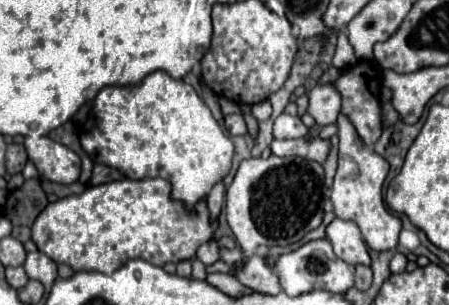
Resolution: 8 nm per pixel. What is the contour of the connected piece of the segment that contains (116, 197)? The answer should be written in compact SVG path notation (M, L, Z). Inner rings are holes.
M121 179L49 203L31 229L37 249L55 263L65 263L73 271L113 273L129 259L145 259L159 267L193 259L199 245L213 239L215 227L209 223L207 203L197 203L191 215L183 203L171 199L169 181Z

